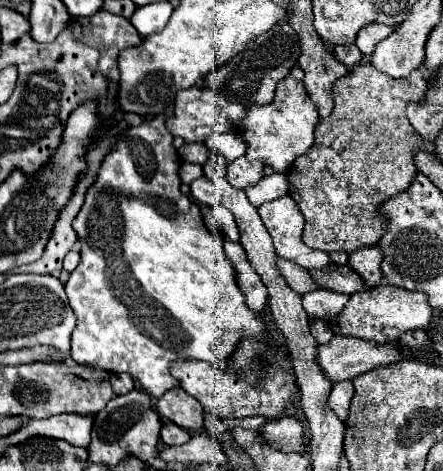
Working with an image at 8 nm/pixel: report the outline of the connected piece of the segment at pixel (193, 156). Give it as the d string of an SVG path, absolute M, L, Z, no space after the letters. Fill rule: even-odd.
M188 143L178 151L178 155L180 155L182 161L196 163L196 165L206 165L210 149L208 149L206 143Z

